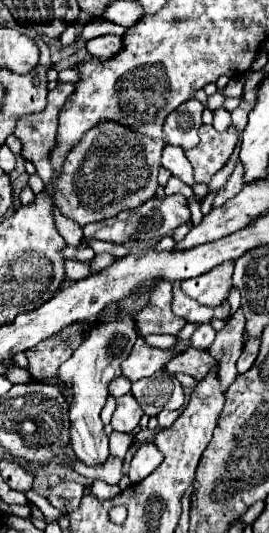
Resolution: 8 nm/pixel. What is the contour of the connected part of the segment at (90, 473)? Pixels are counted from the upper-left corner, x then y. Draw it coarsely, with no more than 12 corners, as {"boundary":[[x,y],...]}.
{"boundary":[[108,456],[102,466],[86,466],[72,458],[68,464],[86,478],[116,484],[122,478],[122,460]]}

